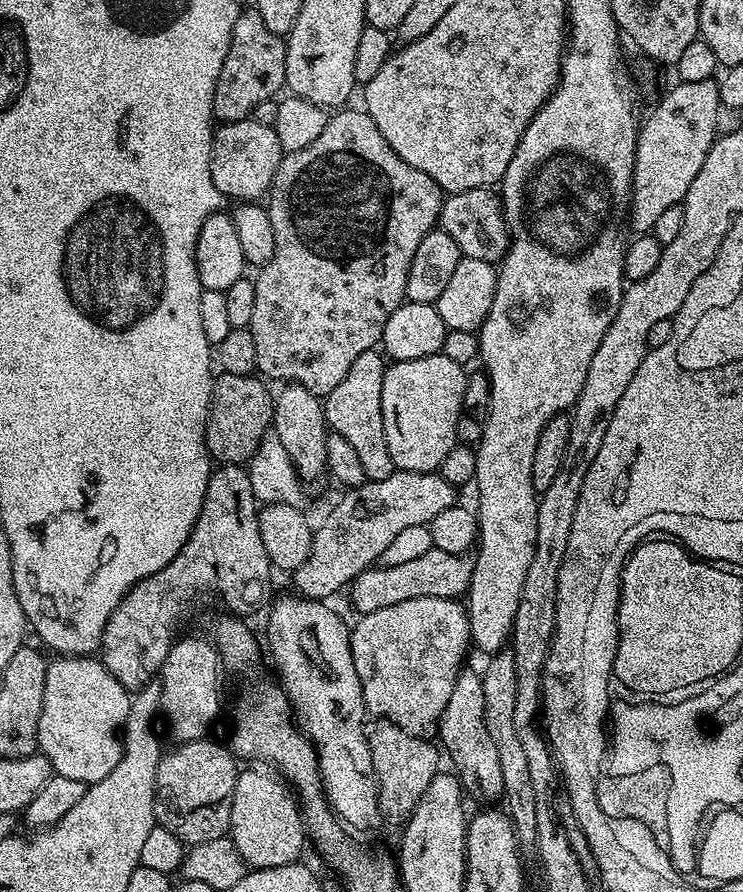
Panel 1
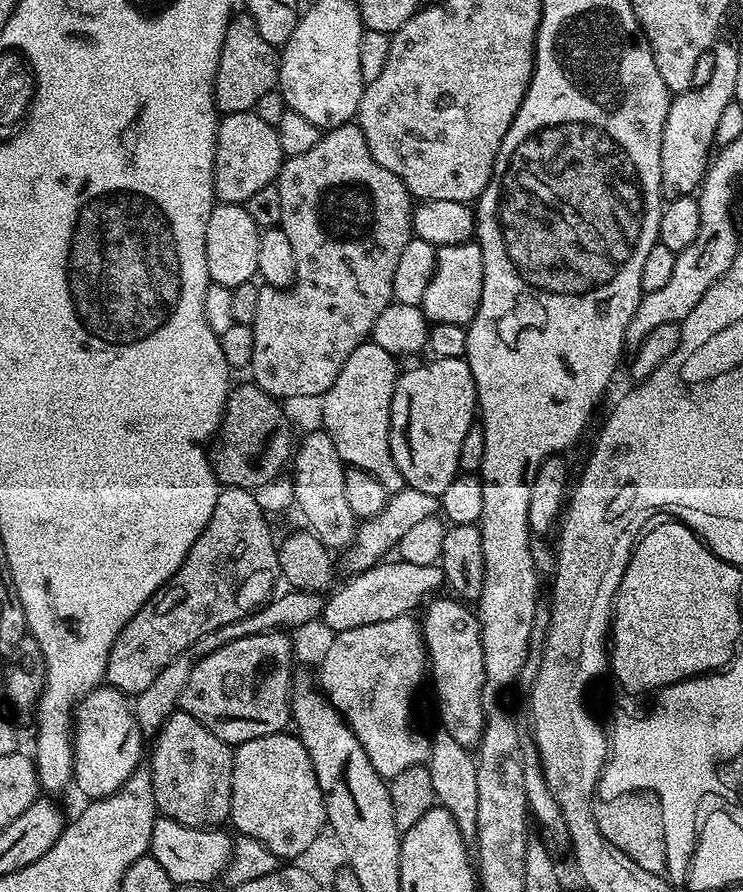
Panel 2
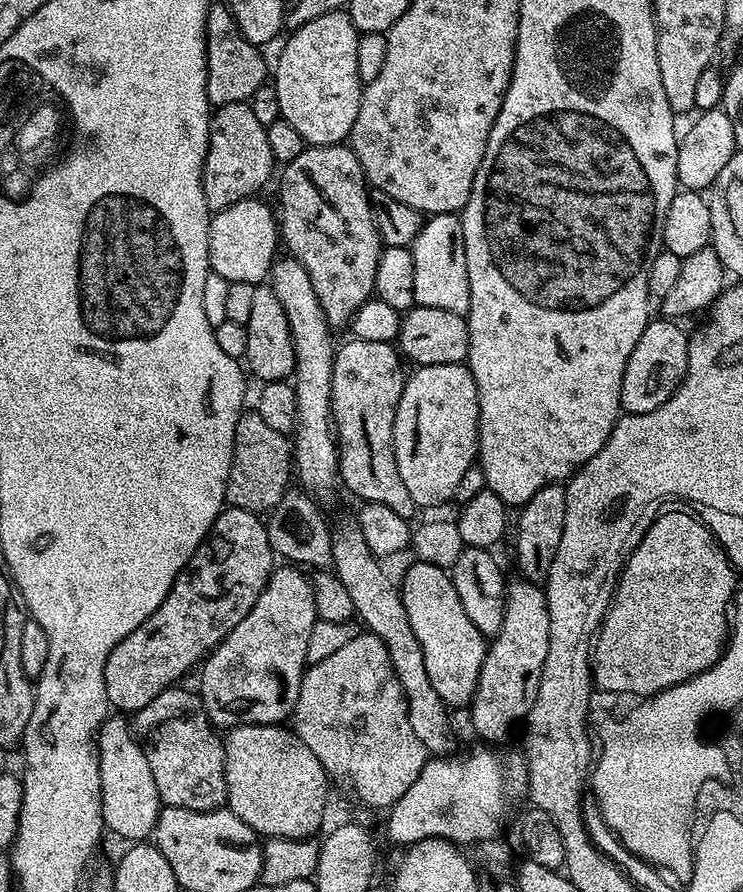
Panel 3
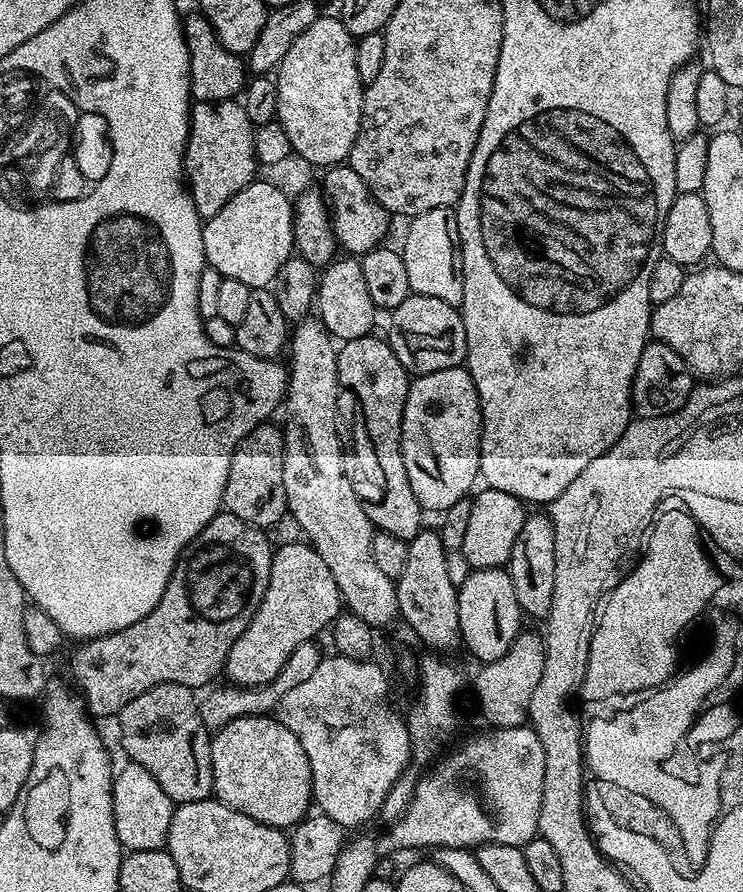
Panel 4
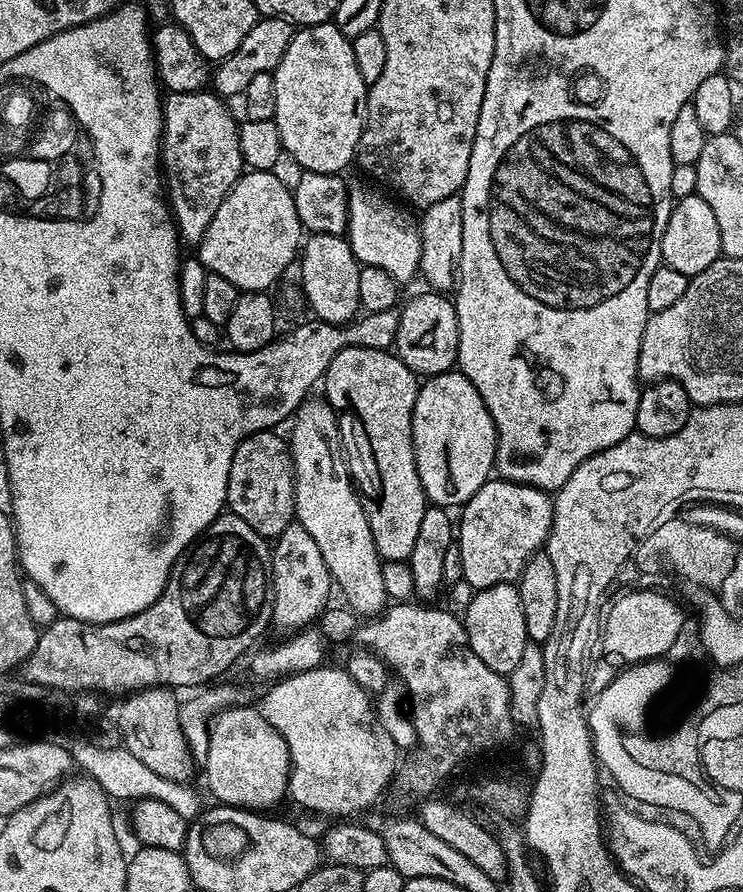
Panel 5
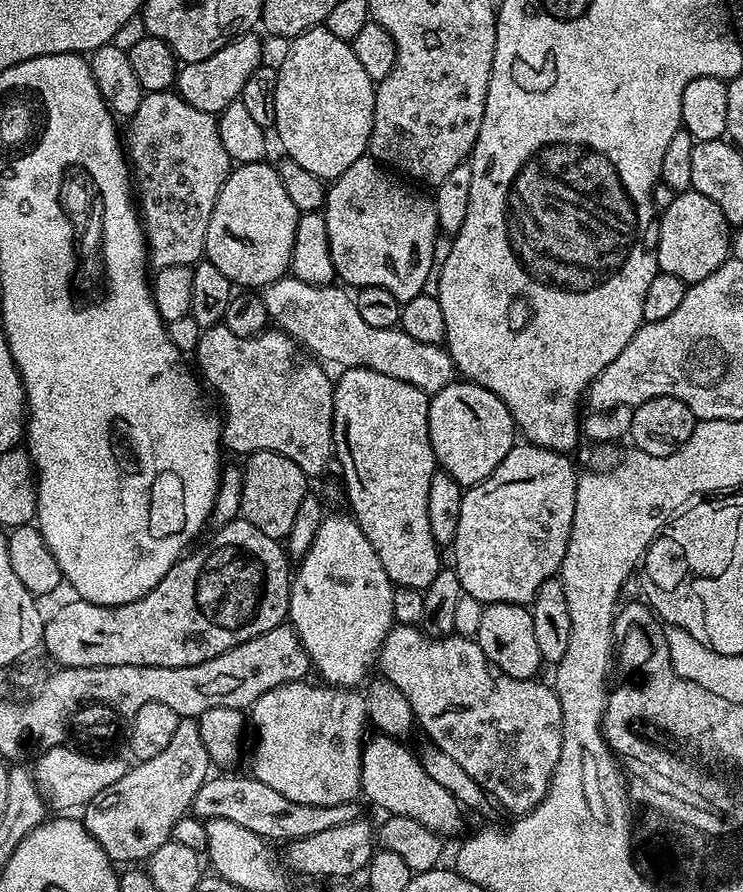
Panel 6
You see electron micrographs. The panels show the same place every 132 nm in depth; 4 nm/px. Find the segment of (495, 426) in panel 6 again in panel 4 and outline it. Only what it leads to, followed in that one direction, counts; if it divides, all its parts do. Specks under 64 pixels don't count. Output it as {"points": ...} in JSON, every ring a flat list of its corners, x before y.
{"points":[[467,367,416,376,409,383,400,449,410,478,410,490,414,490,414,498,418,498,425,513,443,514,477,487,476,480,478,484,481,479,480,399]]}

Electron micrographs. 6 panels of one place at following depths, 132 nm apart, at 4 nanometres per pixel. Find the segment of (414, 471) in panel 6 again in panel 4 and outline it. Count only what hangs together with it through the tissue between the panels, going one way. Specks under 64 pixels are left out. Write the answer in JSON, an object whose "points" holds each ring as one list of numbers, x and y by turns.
{"points":[[369,334,353,340,343,341,339,345,336,361,341,389,356,395,360,403,360,412,364,415,364,428,368,431,368,440,364,448,356,452,356,464,364,468,368,476,376,475,380,479,380,497,368,500,365,508,373,529,394,534,394,538,410,541,422,531,420,524,426,519,414,490,410,490,410,478,406,474,406,462,400,449,402,434,402,414,406,406,406,394,410,383,410,374,398,362,394,350,387,339]]}

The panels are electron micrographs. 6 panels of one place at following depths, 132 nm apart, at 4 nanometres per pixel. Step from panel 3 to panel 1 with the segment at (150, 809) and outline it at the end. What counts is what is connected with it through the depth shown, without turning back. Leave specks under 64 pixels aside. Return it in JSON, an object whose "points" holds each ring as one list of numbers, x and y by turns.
{"points":[[57,655,46,670,42,714,38,718,38,748,52,763,55,775,74,778,86,786,96,784,124,753,122,729,132,697,92,656]]}

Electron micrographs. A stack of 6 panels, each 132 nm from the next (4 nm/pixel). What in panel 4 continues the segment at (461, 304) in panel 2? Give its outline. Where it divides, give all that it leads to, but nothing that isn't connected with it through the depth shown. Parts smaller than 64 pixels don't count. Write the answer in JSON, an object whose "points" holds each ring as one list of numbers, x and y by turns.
{"points":[[452,208,426,210,426,214,411,217,407,224,408,233,404,236,402,255,406,262,410,290,415,295,439,298,441,302,458,306,464,293,464,275,455,211]]}

